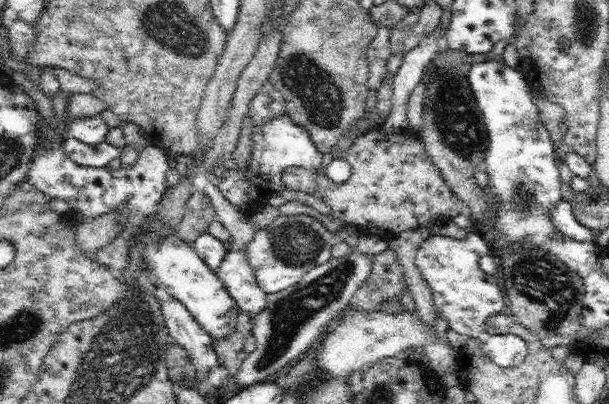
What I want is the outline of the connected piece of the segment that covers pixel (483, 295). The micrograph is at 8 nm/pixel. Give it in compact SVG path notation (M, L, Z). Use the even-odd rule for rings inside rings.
M476 228L467 230L467 235L460 240L431 233L416 251L415 263L423 279L431 287L436 313L447 321L450 329L461 335L479 339L483 349L489 347L485 354L495 353L499 351L499 345L503 345L499 353L503 361L499 361L499 366L518 367L523 363L523 359L526 359L527 340L524 340L522 335L515 337L515 334L491 334L486 328L487 319L495 314L503 313L505 309L500 278L486 274L479 265L479 259L489 253L492 253L490 242Z

